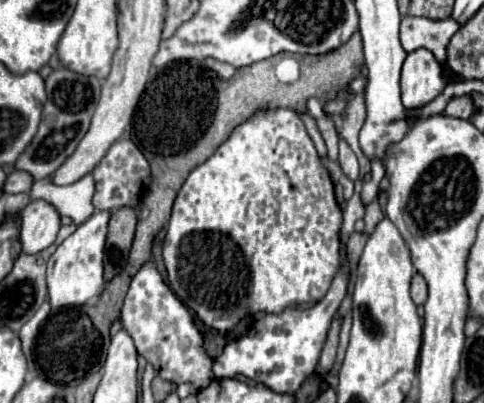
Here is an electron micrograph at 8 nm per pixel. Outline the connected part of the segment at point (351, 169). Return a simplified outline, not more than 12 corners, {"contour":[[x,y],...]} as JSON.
{"contour":[[340,137],[338,163],[346,177],[358,179],[358,161]]}

